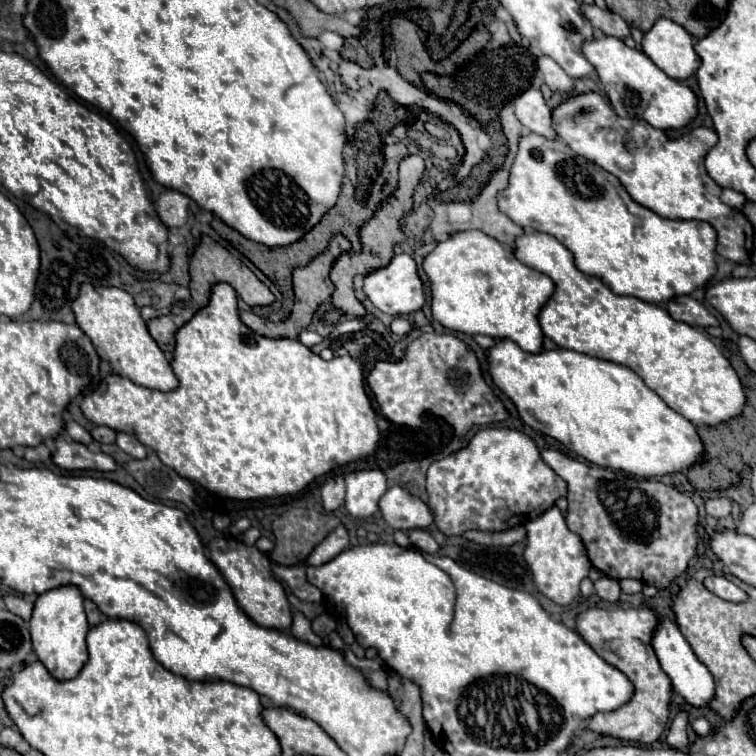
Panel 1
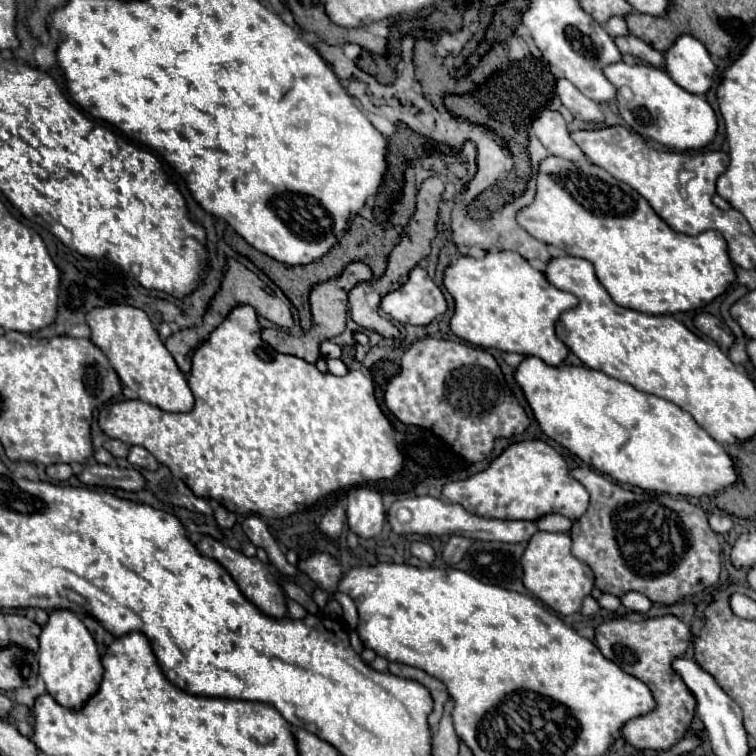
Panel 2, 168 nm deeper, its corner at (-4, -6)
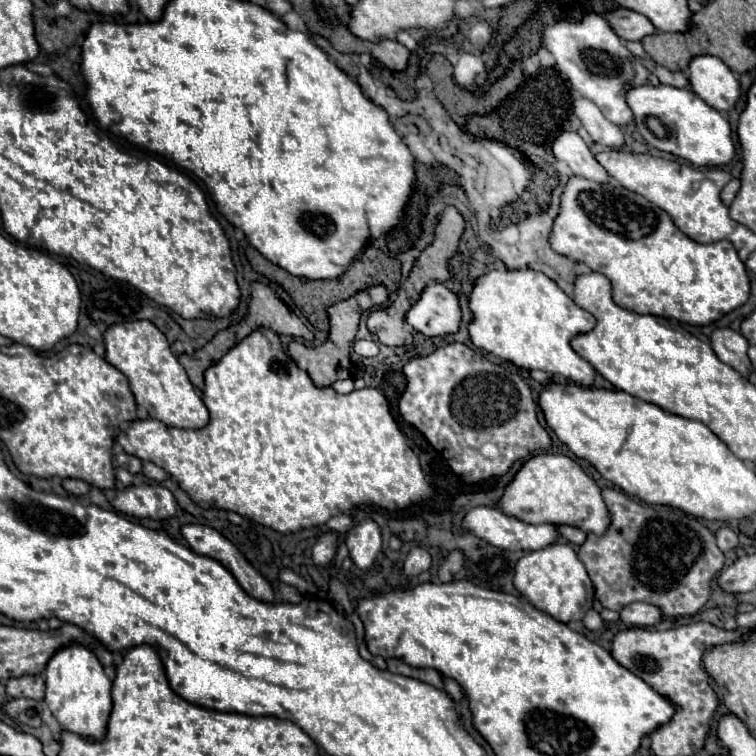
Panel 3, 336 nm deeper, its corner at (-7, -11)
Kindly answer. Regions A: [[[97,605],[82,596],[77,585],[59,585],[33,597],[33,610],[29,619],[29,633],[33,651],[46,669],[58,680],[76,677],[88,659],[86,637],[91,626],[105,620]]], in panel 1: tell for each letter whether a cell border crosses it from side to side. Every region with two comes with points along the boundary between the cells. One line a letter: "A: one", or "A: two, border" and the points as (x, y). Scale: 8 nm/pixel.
A: two, border (85, 598), (82, 604), (90, 626)

